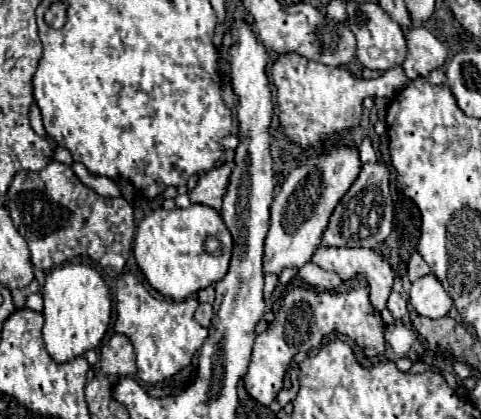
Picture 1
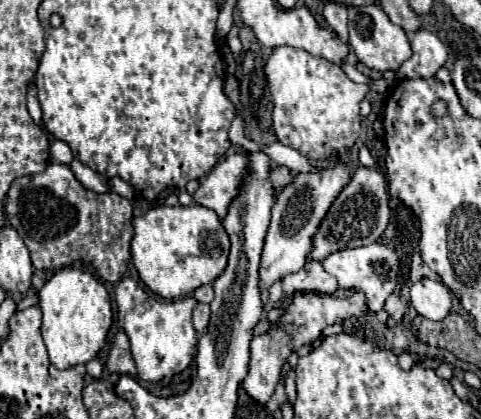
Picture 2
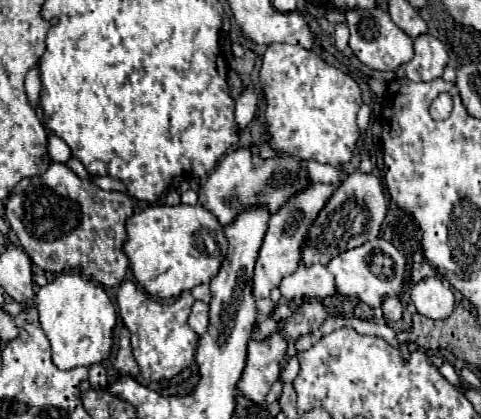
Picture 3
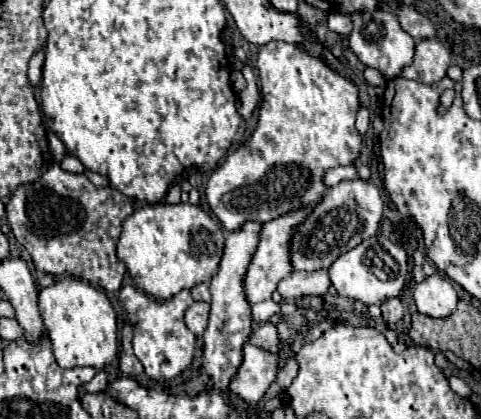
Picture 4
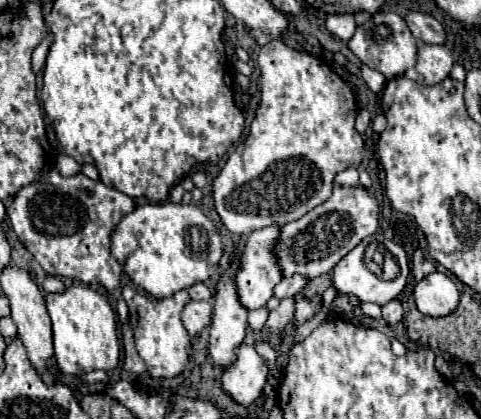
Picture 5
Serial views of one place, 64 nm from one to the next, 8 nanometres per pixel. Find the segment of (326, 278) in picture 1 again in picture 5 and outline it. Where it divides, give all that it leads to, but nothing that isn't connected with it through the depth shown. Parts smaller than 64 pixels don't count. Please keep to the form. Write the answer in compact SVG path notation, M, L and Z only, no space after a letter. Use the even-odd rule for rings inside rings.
M292 276L292 278L282 278L276 286L274 286L274 296L284 300L284 298L290 298L290 296L296 296L300 294L304 288L306 288L308 280L302 278L302 276Z

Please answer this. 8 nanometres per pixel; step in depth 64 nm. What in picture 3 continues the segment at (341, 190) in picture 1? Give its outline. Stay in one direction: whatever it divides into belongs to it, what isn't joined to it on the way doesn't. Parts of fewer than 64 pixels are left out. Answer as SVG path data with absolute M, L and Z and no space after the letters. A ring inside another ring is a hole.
M312 182L308 190L296 194L276 214L270 216L270 226L266 230L264 244L260 246L260 256L256 258L256 268L254 268L254 276L252 276L254 300L268 298L272 288L276 288L284 276L290 276L292 272L296 272L296 268L300 266L300 248L304 242L304 236L306 236L312 220L318 216L318 212L328 202L332 192L334 192L334 186Z

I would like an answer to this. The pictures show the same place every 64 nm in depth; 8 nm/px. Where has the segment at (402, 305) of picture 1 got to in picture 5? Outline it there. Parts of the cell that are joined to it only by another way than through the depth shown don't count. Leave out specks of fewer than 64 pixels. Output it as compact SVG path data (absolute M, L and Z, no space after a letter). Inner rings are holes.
M392 300L382 306L382 318L390 324L396 326L402 320L402 304L398 300Z

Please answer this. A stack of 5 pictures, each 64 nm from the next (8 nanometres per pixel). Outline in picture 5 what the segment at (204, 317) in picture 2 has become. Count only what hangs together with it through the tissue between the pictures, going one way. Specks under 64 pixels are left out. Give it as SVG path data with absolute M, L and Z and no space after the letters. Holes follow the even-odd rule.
M200 300L200 302L188 302L180 316L188 334L196 336L210 324L210 314L212 314L212 304Z

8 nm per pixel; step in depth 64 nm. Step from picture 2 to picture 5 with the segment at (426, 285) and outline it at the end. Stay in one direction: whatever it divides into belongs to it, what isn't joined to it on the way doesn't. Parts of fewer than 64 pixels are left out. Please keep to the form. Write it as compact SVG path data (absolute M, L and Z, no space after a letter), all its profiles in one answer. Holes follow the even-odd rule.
M432 272L422 282L416 284L414 298L416 298L418 310L422 314L440 318L440 316L448 316L456 310L460 292L458 292L456 284L452 282L452 278L448 278L442 272Z

